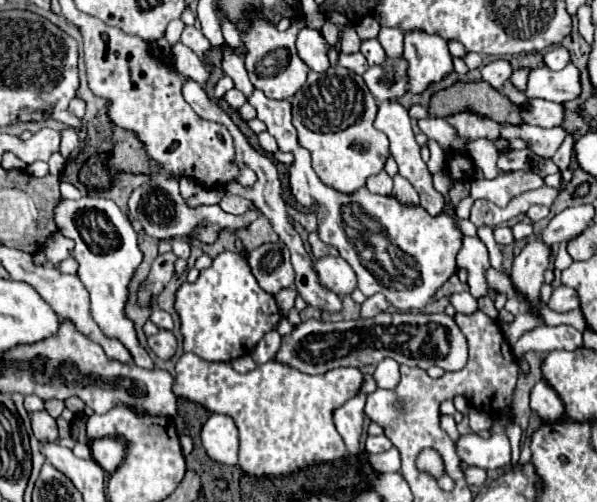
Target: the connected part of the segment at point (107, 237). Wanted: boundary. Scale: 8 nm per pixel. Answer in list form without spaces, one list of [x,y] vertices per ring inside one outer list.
[[[86,194],[80,200],[62,198],[58,206],[54,206],[54,222],[60,234],[76,242],[74,258],[78,262],[78,278],[90,294],[90,310],[94,322],[108,338],[118,338],[132,352],[136,366],[152,370],[152,358],[138,344],[134,324],[124,316],[128,282],[132,280],[134,270],[142,262],[142,252],[136,242],[138,234],[134,232],[128,216],[118,208],[114,200]]]

